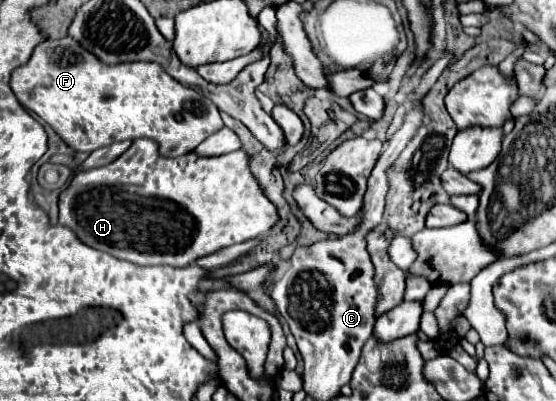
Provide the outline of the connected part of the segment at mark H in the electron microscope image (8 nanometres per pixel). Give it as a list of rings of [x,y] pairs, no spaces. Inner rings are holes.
[[[139,138],[115,162],[77,172],[71,184],[59,194],[61,226],[71,228],[83,244],[133,264],[189,266],[201,256],[265,234],[275,222],[277,210],[263,196],[249,172],[249,156],[243,150],[211,158],[197,156],[195,152],[179,158],[163,158],[153,140]]]

